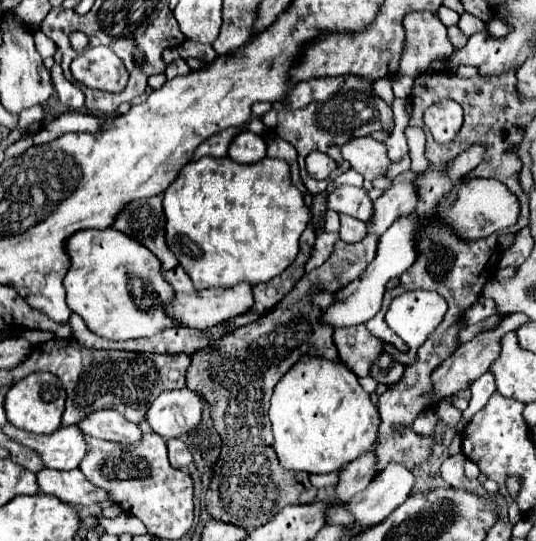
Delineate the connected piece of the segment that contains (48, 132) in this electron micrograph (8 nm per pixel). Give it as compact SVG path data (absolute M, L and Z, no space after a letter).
M67 111L59 117L55 117L53 121L49 121L47 125L43 125L43 129L33 137L35 145L41 143L49 143L69 131L77 131L77 133L97 133L99 127L103 125L103 117L91 115L91 113L79 113L79 111Z

